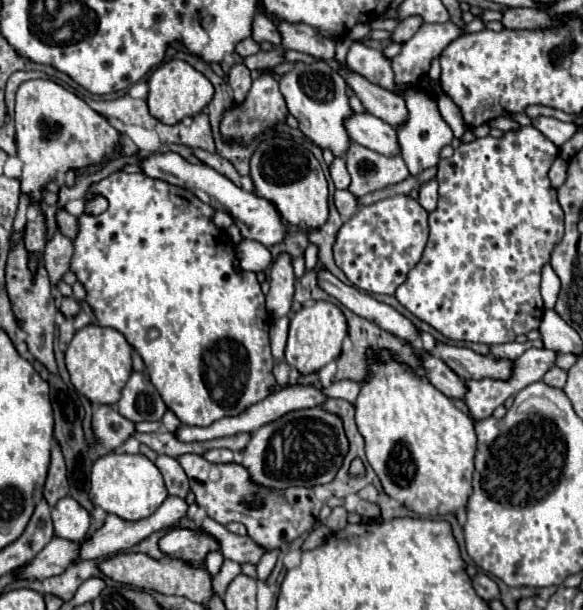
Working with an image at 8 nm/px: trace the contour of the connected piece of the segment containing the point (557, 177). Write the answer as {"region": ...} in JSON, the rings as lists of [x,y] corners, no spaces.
{"region":[[[556,158],[554,164],[552,164],[552,168],[550,168],[550,172],[548,172],[548,176],[550,176],[550,182],[552,182],[554,188],[562,186],[564,180],[566,180],[566,160]]]}

